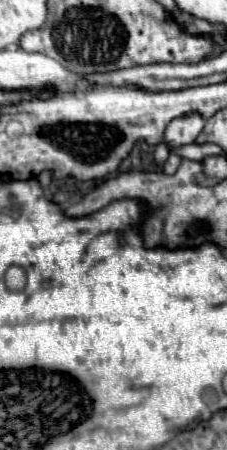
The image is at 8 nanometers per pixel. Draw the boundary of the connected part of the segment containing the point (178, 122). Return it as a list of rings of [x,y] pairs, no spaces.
[[[198,112],[178,116],[168,124],[166,134],[164,134],[164,142],[170,148],[182,146],[182,144],[194,144],[196,136],[202,132],[202,128],[204,128],[204,118]]]

